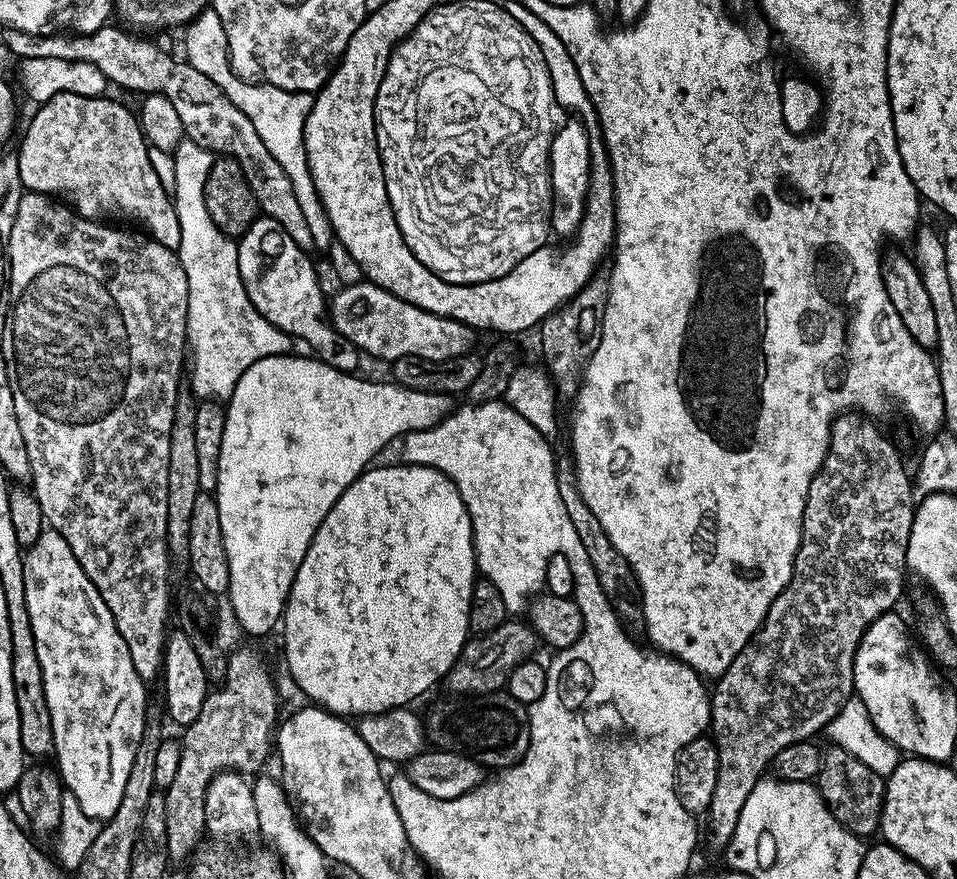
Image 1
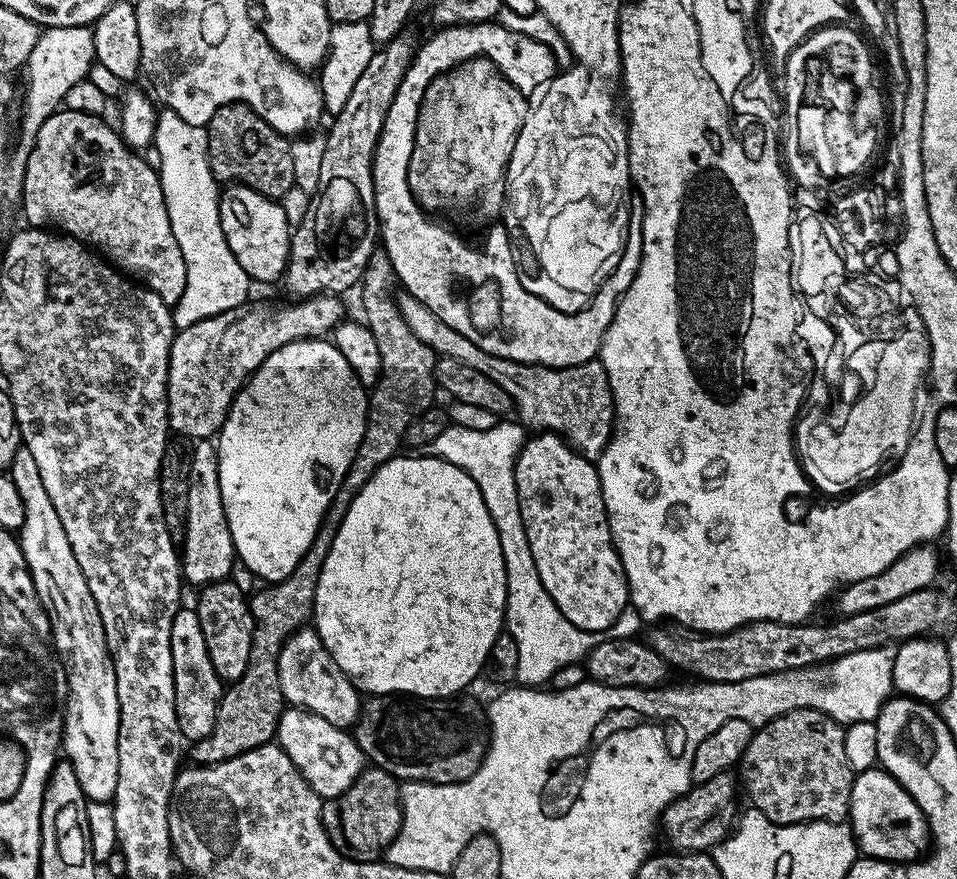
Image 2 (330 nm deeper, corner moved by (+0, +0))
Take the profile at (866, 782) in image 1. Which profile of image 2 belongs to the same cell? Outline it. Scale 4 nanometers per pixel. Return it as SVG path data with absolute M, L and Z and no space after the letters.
M795 708L793 712L782 714L774 718L769 724L763 725L759 730L753 731L750 746L746 746L744 757L740 759L738 765L738 780L742 785L742 792L752 799L751 807L757 812L761 812L766 819L773 824L806 824L814 820L825 820L831 824L843 824L849 819L848 807L852 797L852 781L854 779L854 769L850 761L846 758L846 742L844 741L844 728L834 718L822 714L813 708Z

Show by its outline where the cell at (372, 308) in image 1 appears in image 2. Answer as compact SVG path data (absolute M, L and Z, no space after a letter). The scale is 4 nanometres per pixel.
M325 294L300 298L288 305L252 302L179 329L173 335L168 359L169 429L192 442L215 437L248 377L274 350L295 340L327 337L344 312L340 300L339 295Z

